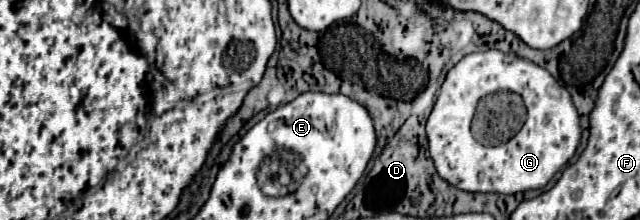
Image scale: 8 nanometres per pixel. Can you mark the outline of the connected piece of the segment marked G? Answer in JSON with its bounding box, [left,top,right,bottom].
[427,51,581,195]

